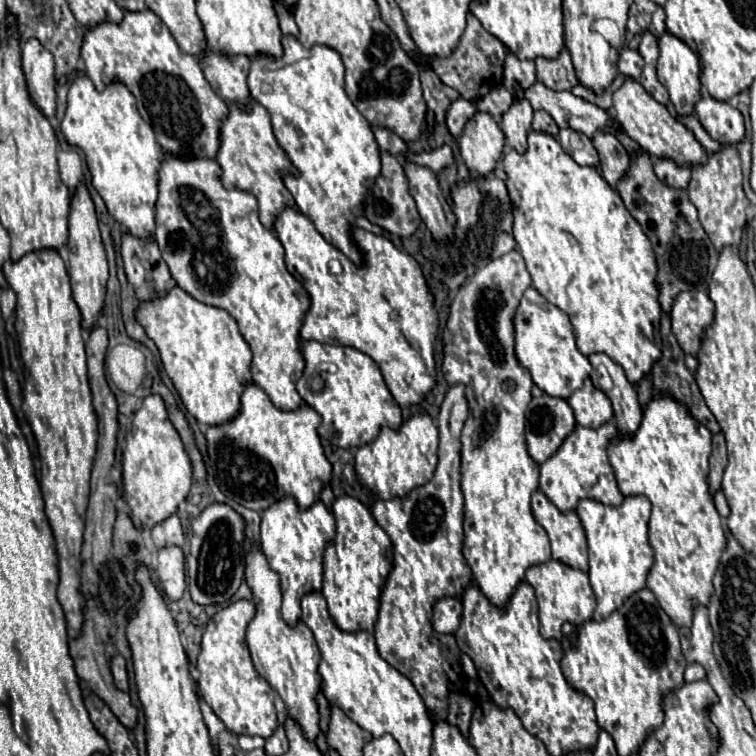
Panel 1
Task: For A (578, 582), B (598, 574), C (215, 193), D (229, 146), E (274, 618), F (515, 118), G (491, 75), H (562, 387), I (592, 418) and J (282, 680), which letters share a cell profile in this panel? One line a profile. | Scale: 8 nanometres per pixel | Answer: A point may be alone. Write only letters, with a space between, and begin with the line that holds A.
A
B
C
D
E J
F
G
H
I

